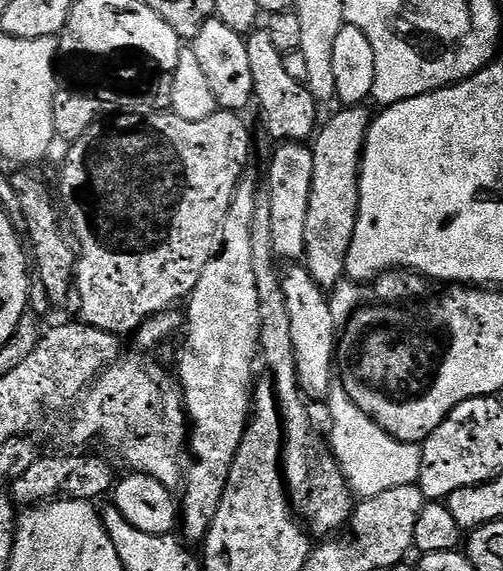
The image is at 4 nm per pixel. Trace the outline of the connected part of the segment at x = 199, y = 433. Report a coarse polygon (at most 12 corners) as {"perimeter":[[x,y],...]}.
{"perimeter":[[242,176],[187,297],[191,463],[179,528],[204,541],[249,425],[261,351]]}

